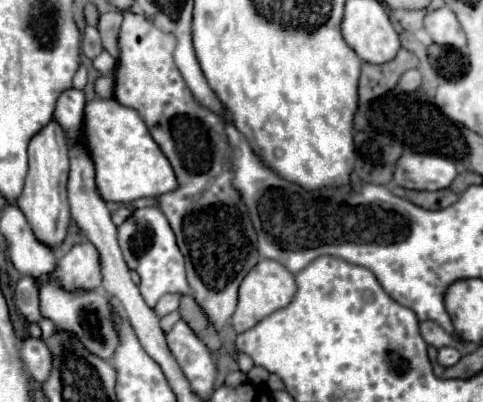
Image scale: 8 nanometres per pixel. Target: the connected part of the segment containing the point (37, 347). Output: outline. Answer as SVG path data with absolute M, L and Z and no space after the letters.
M34 337L24 339L20 347L20 357L30 373L32 379L44 383L52 371L52 353L44 341L38 341Z

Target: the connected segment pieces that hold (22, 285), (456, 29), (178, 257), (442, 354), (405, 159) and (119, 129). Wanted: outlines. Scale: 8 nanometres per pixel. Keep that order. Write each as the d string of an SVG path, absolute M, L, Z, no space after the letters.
M22 277L16 285L16 307L22 311L22 315L28 319L28 321L34 321L42 327L42 337L40 339L48 339L54 329L52 329L52 323L50 321L44 321L40 317L40 311L38 311L38 293L36 293L36 287L34 287L34 281L30 277Z
M440 7L436 11L426 13L424 27L432 35L434 43L450 45L450 47L456 47L456 49L462 49L466 45L466 35L464 35L456 15L448 7Z
M158 207L136 209L130 219L118 227L118 243L124 253L126 265L140 275L140 293L148 307L156 307L158 299L166 293L188 293L184 257L176 247L176 237Z
M442 347L442 349L438 349L438 363L444 365L444 367L450 367L450 365L458 363L460 357L462 357L460 351L454 349L454 347Z
M404 153L396 161L392 183L404 189L446 189L452 179L460 175L460 164L460 161L450 161L446 157L428 153Z
M92 99L86 103L80 145L86 147L94 161L96 187L104 201L130 203L140 197L156 197L176 189L172 167L150 137L142 117L114 99Z

